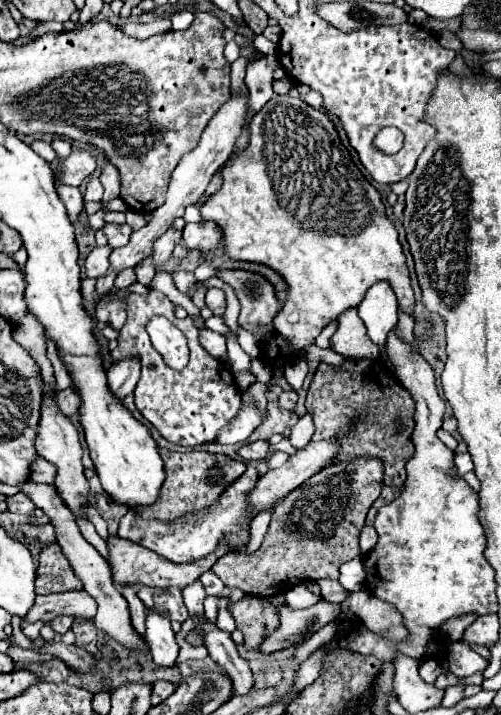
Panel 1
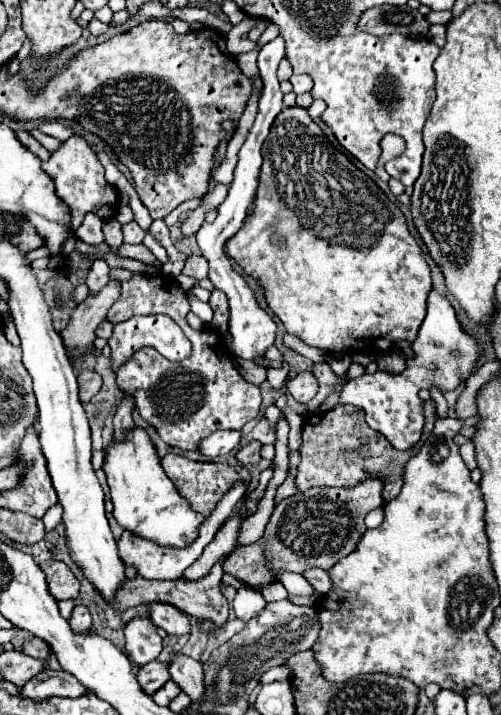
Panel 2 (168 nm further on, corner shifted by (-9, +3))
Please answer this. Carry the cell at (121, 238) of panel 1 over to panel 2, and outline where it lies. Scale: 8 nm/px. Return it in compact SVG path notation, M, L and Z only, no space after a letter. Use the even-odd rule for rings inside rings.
M136 221L122 225L122 233L124 233L124 243L142 243L142 239L146 235L146 231Z

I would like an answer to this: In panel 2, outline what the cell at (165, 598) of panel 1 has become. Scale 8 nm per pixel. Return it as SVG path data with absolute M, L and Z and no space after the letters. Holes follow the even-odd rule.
M150 603L150 619L156 627L162 627L168 635L184 635L190 633L190 615L180 613L180 609L174 609L174 605L162 605L162 603Z

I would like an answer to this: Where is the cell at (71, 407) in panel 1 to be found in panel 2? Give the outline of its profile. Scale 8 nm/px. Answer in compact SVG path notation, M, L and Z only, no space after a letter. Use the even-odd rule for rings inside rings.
M82 371L78 375L78 385L80 385L80 401L88 403L102 387L102 377L96 371Z

